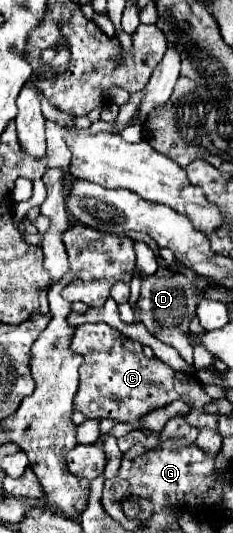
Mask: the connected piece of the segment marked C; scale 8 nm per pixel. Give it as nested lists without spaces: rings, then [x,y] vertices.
[[[86,323],[76,327],[72,337],[72,349],[84,355],[84,363],[80,365],[80,387],[74,397],[74,407],[76,411],[82,411],[88,419],[108,417],[114,421],[130,421],[136,429],[142,429],[138,425],[138,419],[142,415],[152,409],[160,409],[176,399],[182,399],[192,407],[190,415],[198,415],[198,421],[190,423],[192,427],[216,429],[216,415],[204,413],[204,405],[208,405],[212,399],[204,393],[202,383],[194,375],[180,373],[180,391],[174,391],[178,373],[156,357],[148,359],[142,353],[142,345],[138,341],[124,337],[110,325]]]

